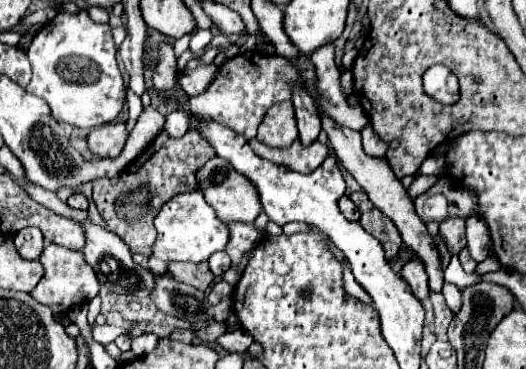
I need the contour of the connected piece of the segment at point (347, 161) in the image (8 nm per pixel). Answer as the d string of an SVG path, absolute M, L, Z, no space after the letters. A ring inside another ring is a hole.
M320 111L320 119L322 119L322 129L328 133L328 141L336 153L336 157L340 159L340 163L346 167L348 173L352 173L352 177L358 181L358 185L368 193L370 201L384 213L388 215L394 225L398 227L400 235L402 235L402 241L406 247L410 247L420 259L422 263L426 265L426 273L428 273L428 287L430 291L434 293L440 293L442 291L442 285L444 285L444 269L442 269L442 263L440 263L440 253L436 249L436 243L434 243L434 237L428 233L424 221L420 221L420 217L416 215L416 209L414 209L414 201L412 197L408 195L408 191L404 189L404 185L400 183L400 179L392 173L390 165L386 159L376 159L376 157L370 157L364 153L362 149L362 141L360 141L360 133L344 127L344 125L338 125L336 121L332 121L326 113Z

